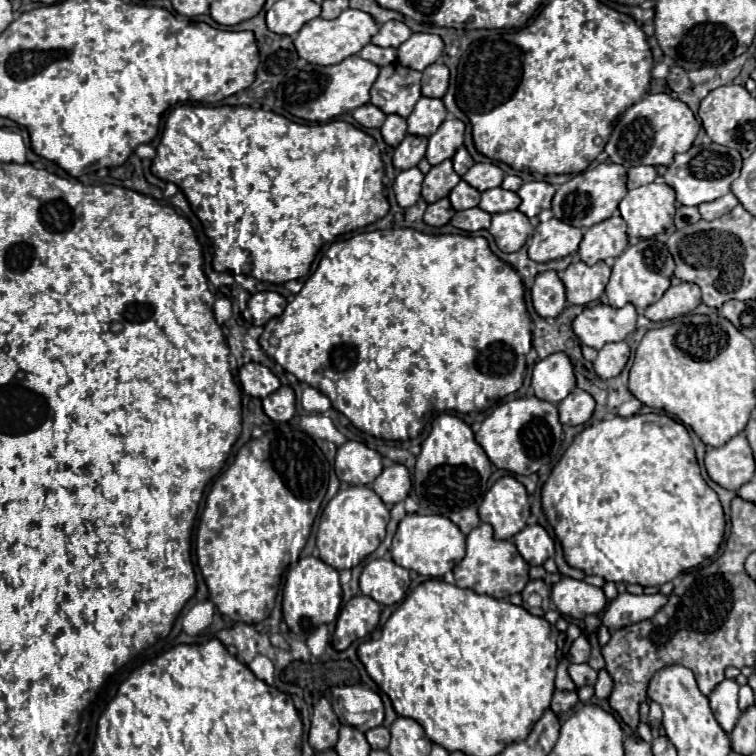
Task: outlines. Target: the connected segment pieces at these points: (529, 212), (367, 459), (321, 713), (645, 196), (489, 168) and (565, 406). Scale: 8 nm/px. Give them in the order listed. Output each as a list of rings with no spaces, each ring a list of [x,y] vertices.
[[[525,182],[517,194],[523,200],[519,212],[523,212],[529,218],[535,218],[541,210],[551,208],[551,198],[555,194],[555,188],[547,182]]]
[[[345,442],[337,448],[335,474],[341,482],[351,486],[371,484],[383,470],[383,458],[377,450],[367,448],[363,442]]]
[[[321,698],[313,710],[313,720],[311,720],[311,730],[309,730],[311,748],[317,752],[333,748],[337,744],[339,728],[341,728],[341,724],[339,724],[337,716],[333,714],[329,700]]]
[[[645,184],[627,192],[619,204],[631,238],[653,238],[673,226],[675,190],[667,184]]]
[[[477,162],[467,170],[463,180],[469,182],[479,192],[483,192],[483,190],[489,190],[489,188],[501,186],[503,170],[493,162]]]
[[[575,388],[565,400],[561,400],[557,404],[561,424],[565,424],[565,426],[585,424],[591,418],[593,408],[595,408],[593,396],[587,394],[585,390],[579,390],[579,388]]]

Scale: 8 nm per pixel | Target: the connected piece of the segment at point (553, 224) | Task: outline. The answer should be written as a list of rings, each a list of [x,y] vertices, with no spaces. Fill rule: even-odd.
[[[551,218],[539,222],[533,238],[529,240],[529,258],[535,262],[549,262],[569,254],[575,254],[583,238],[583,230]]]

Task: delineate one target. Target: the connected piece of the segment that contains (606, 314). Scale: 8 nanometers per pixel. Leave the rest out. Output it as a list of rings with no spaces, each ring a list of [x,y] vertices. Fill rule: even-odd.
[[[609,304],[585,306],[585,310],[573,320],[573,332],[581,344],[595,350],[609,342],[621,342],[629,332],[635,330],[637,310],[633,304],[623,308],[611,308]]]

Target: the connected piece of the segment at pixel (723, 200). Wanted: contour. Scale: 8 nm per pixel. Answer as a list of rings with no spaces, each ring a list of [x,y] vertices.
[[[729,192],[729,194],[721,196],[721,198],[719,198],[719,200],[715,200],[715,202],[701,204],[701,206],[699,206],[699,214],[701,214],[701,218],[703,218],[703,220],[715,220],[715,218],[719,218],[719,216],[727,214],[727,212],[729,212],[731,208],[735,208],[737,204],[739,204],[737,196],[735,196],[733,192]]]

